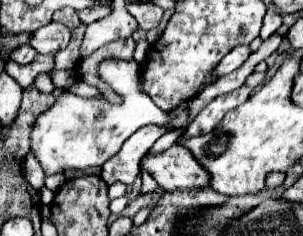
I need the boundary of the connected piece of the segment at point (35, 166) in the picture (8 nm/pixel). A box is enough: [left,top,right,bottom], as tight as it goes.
[22,152,44,190]

